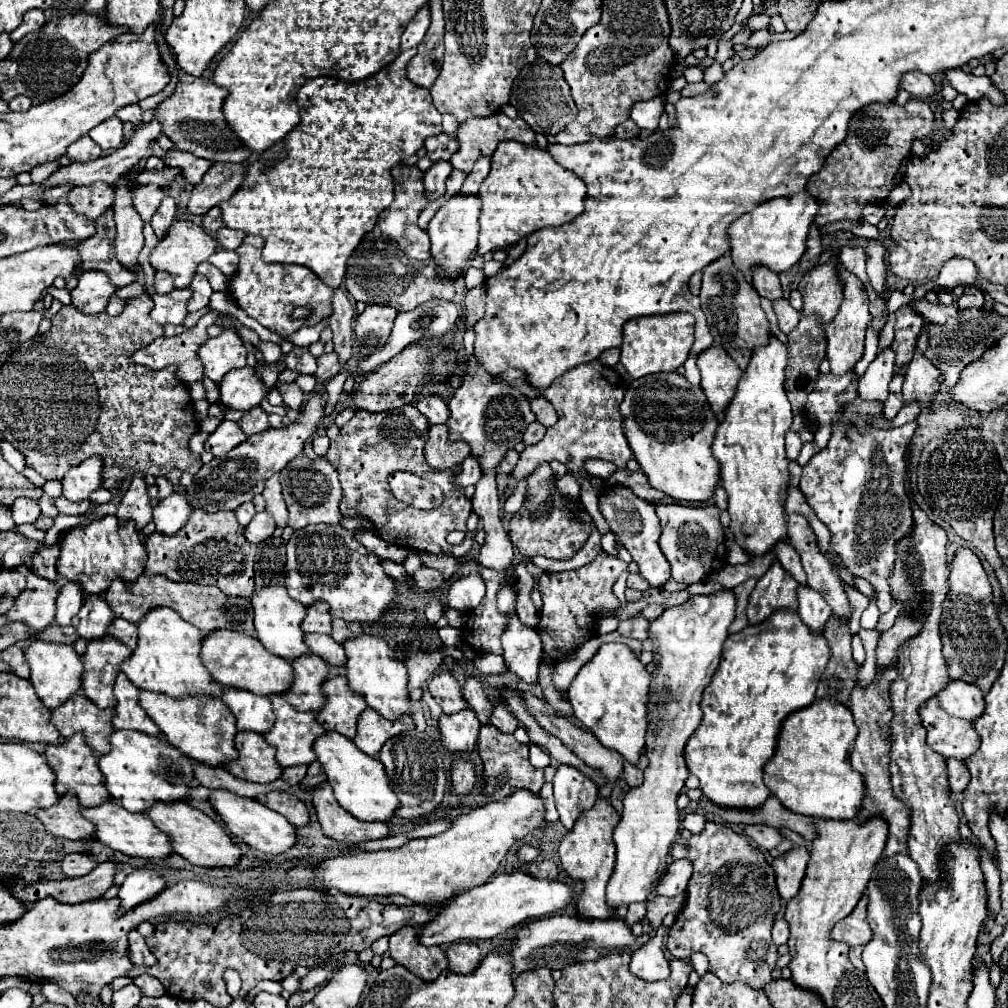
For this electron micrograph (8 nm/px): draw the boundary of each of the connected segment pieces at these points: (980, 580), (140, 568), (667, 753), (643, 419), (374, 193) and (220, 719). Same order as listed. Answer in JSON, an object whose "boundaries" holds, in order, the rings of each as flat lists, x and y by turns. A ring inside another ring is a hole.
{"boundaries":[[[961,547,951,563,949,593,943,603,941,615,941,641,943,657,951,679,963,679,965,683,975,683,983,693,987,693,1005,663,1007,653,1007,633,999,621,999,611,993,603,991,583,979,561,979,557]],[[109,515,93,521,89,527,75,527,65,533,61,541,61,555,57,561,57,573,67,581,79,583,83,589,83,599,87,599,87,595,105,595,113,579,135,583,135,579,145,571,145,563,147,551,135,525,121,525,115,515],[77,575,83,575,87,579,75,579]],[[723,589,715,595,695,595,685,605,669,607,659,615,655,621,651,621,649,627,649,639,655,645,655,671,651,673,651,699,647,705,649,711,649,731,647,731,647,747,645,755,649,757,649,767,645,771,645,781,641,787,633,787,625,799,623,799,623,815,619,825,615,827,613,839,617,845,617,863,615,873,609,879,607,885,607,903,613,907,619,907,621,903,635,903,645,901,653,889,657,887,659,879,663,877,663,871,667,867,667,855,675,839,681,831,679,811,677,811,677,797,685,787,685,779,689,777,687,765,685,765,685,745,687,739,695,733,695,729,701,723,701,697,705,687,711,683,711,677,715,675,721,659,721,649,727,639,727,629,731,621,735,619,735,595,729,589]],[[679,373,645,375,629,385,625,399,621,403,621,415,623,415,625,437,653,489,663,491,679,501,703,503,713,499,715,489,719,485,719,465,711,455,711,443,715,439,715,427,719,425,719,419,711,411,701,387,693,387]],[[421,9,401,37,401,55,369,79,351,83,339,79,333,81,333,77,309,79,297,93,301,123,275,143,275,147,269,147,263,155,255,155,253,161,247,161,249,169,243,187,239,187,239,191,219,207,223,211,225,227,263,235,263,261,297,263,313,269,327,287,337,289,341,285,349,255,361,243,363,235,375,227,381,211,385,211,393,201,391,169,403,159,415,155,427,137,443,131,441,113,435,111,429,91,411,83,405,73,405,67,415,55,427,29,429,11]],[[141,691,139,703,145,709,145,713,159,725,159,729,167,737,167,741,173,747,187,753,187,757,195,759,197,763,203,763,207,767,223,767,225,763,237,759,235,717,223,705,223,701,211,699,211,697,171,699,169,695]]]}

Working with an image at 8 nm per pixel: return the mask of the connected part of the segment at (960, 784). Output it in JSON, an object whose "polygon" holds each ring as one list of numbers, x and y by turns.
{"polygon":[[947,759,947,771,949,771,949,789,953,793,961,793,969,783,969,771,965,763,959,763,959,759]]}

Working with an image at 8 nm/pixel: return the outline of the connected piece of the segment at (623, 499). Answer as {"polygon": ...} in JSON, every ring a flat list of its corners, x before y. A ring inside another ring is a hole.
{"polygon":[[617,487,617,489,607,489,599,497,599,509,601,509,603,517,607,519,611,531,617,535,617,539,623,541,623,545,631,553,633,561,639,565,639,573,649,581,651,587,663,587,671,577,671,569,657,545,657,539,661,535,661,525,655,515,653,505,639,499,631,489]]}

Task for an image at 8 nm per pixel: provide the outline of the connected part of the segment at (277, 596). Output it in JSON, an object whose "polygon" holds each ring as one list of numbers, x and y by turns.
{"polygon":[[263,587,253,593,251,597,253,611,255,611,255,629,257,639,263,643,267,651,287,661,293,661,301,655,307,655,309,649,305,645,305,633,301,631,301,621,307,615,307,609,287,595,285,587]]}

